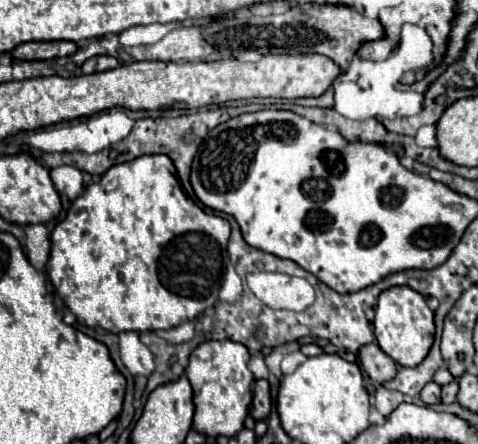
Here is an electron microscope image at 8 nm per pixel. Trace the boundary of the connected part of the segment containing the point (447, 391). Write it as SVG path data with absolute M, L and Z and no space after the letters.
M449 382L449 384L441 386L441 402L443 402L443 404L451 404L451 402L455 402L457 390L459 390L457 382Z

